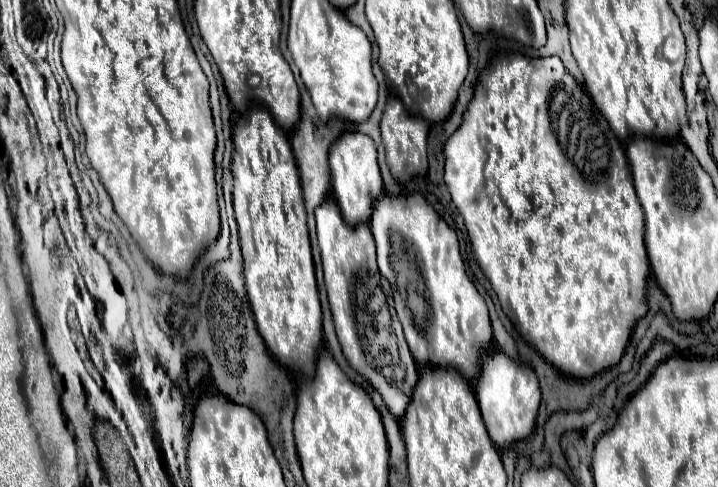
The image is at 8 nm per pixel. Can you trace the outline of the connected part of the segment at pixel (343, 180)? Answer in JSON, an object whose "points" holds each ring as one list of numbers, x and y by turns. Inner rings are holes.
{"points":[[352,131,344,133,330,147,330,171,332,171,332,191,342,217,346,217,348,225,366,223,372,213,372,203,382,193,382,177,376,161,376,147,372,139,364,133]]}

